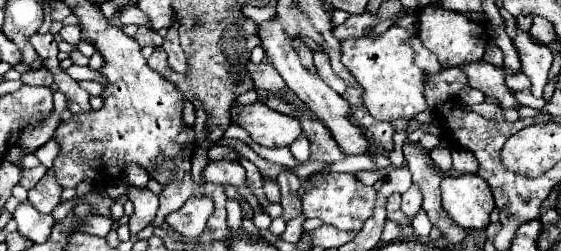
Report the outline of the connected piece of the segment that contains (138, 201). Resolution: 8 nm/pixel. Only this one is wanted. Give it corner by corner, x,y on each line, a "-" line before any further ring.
130,188
126,194
130,196
130,200
134,204
134,214
130,216
128,228
130,228
130,234
138,234
156,216
158,196
150,190
144,190
144,188

